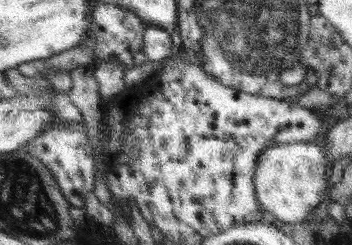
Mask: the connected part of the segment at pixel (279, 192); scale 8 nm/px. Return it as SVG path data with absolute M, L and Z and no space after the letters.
M291 142L277 144L275 147L265 148L258 156L253 174L255 195L265 211L269 211L277 219L287 223L305 223L307 216L314 213L315 208L321 203L321 195L328 187L332 173L331 165L324 159L324 150L319 143Z

